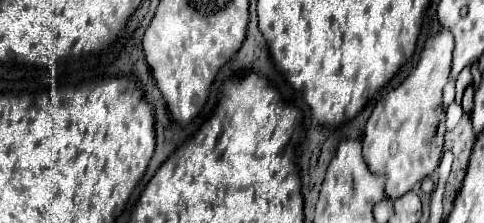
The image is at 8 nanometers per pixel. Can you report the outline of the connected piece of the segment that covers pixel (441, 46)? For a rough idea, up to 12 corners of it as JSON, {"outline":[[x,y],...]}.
{"outline":[[453,34],[375,102],[363,160],[391,200],[431,176]]}

